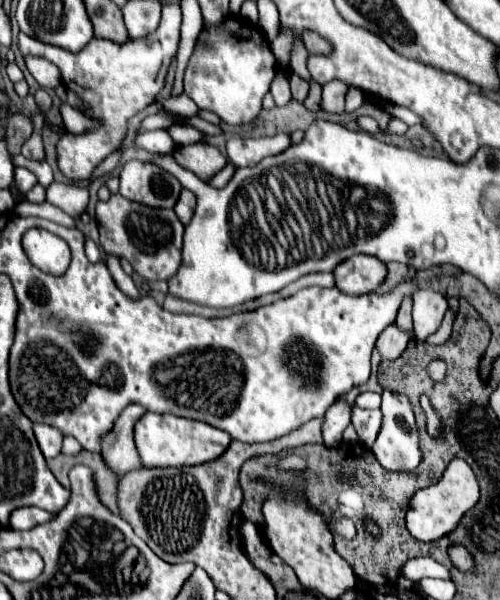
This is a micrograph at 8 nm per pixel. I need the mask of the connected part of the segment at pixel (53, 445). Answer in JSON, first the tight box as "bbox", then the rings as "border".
{"bbox":[33,423,63,459],"border":[[[35,423],[33,425],[33,433],[37,437],[37,445],[41,449],[41,453],[47,459],[53,459],[61,453],[61,443],[63,443],[63,435],[51,427],[51,425],[43,425],[43,423]]]}

